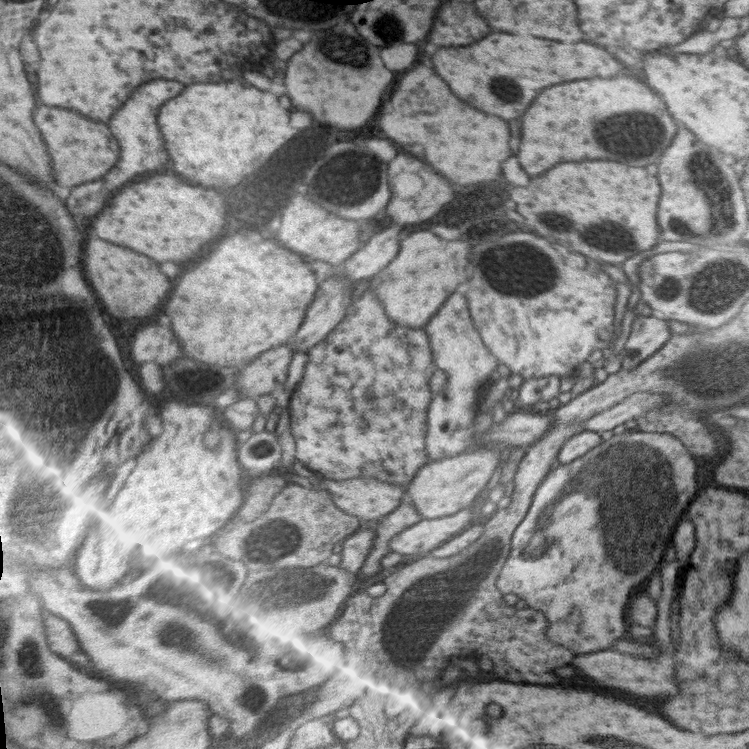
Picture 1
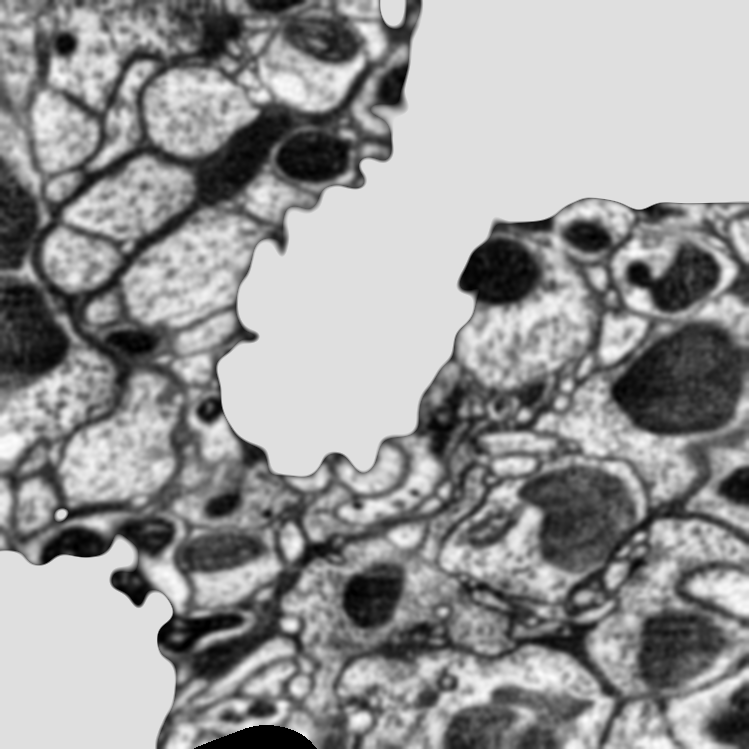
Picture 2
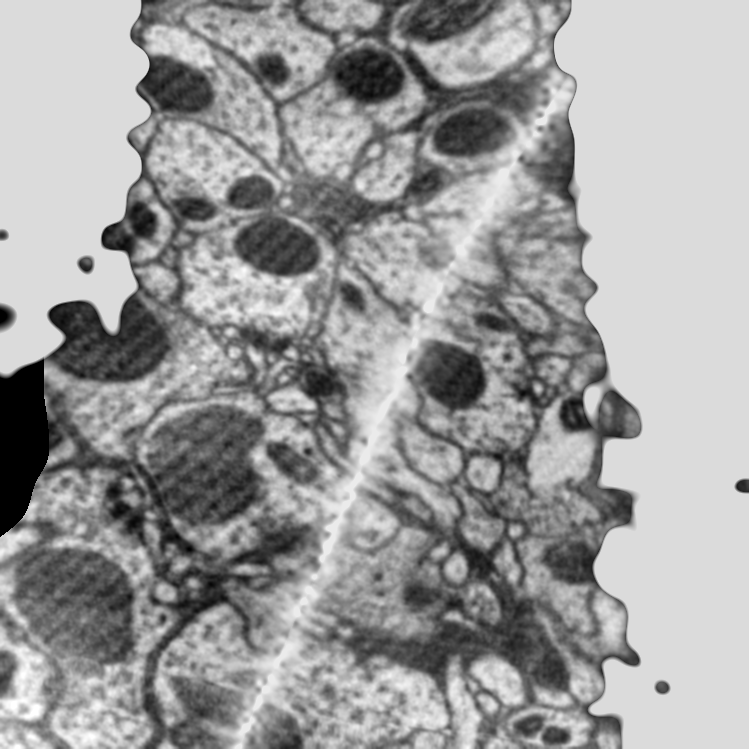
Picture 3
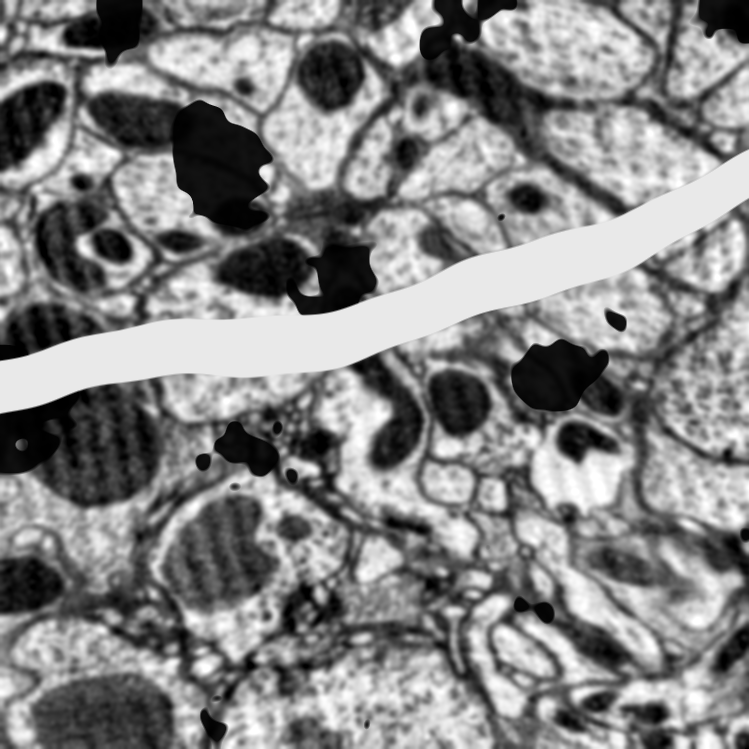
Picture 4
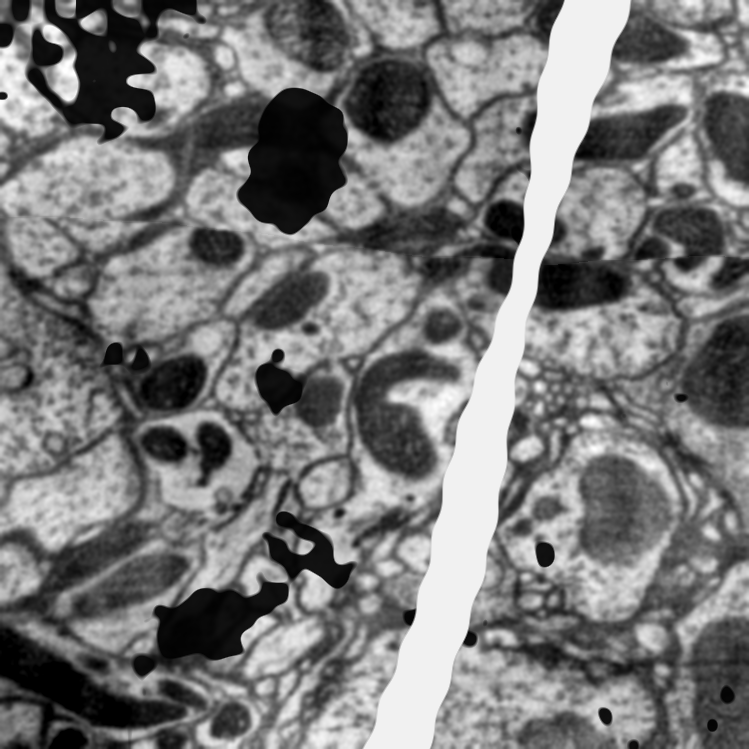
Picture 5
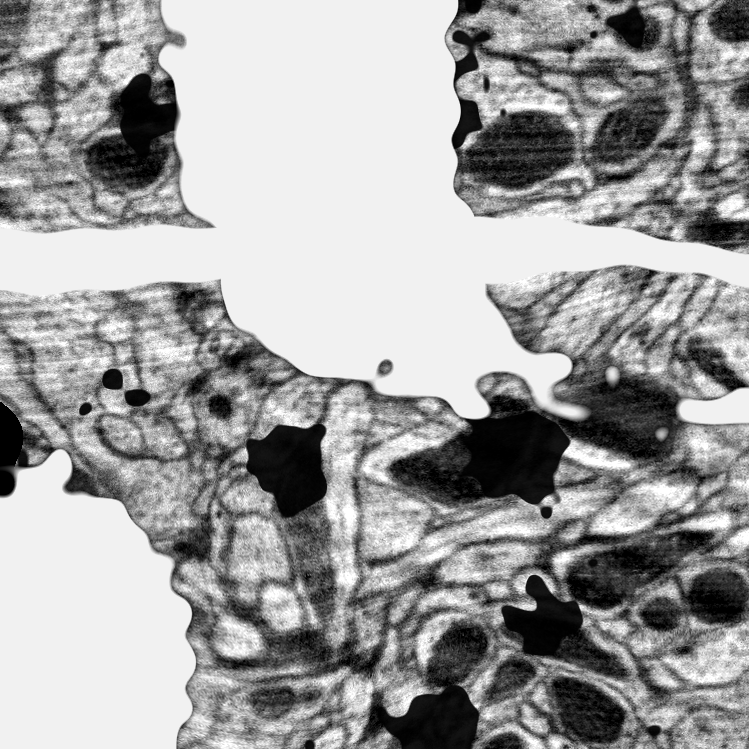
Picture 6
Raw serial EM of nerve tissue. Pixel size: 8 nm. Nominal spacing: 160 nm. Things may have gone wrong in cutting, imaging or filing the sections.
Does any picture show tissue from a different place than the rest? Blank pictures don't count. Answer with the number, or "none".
6

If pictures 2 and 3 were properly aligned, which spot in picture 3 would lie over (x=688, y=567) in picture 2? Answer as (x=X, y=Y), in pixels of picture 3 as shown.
(x=81, y=518)

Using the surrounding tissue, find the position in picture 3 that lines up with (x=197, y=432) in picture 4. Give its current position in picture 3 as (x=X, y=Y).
(x=193, y=337)

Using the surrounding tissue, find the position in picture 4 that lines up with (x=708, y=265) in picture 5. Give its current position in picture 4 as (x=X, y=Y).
(x=88, y=250)

